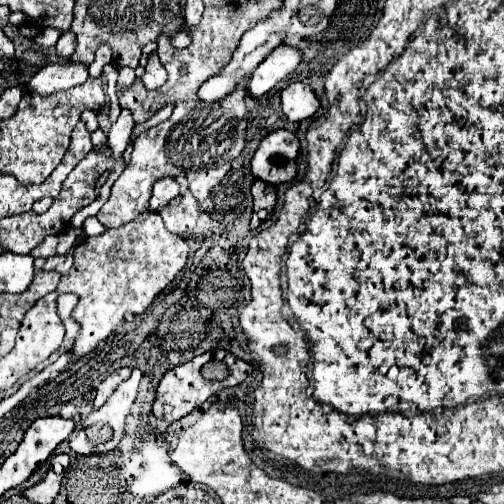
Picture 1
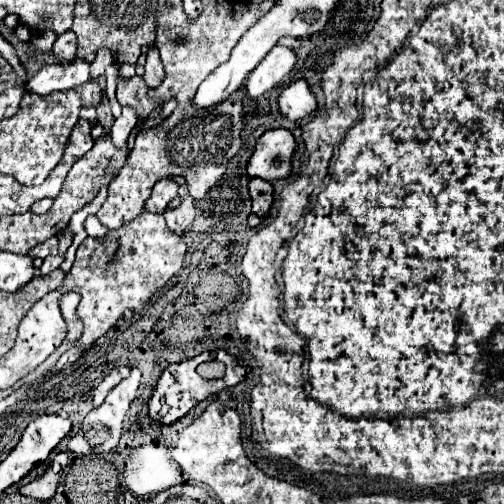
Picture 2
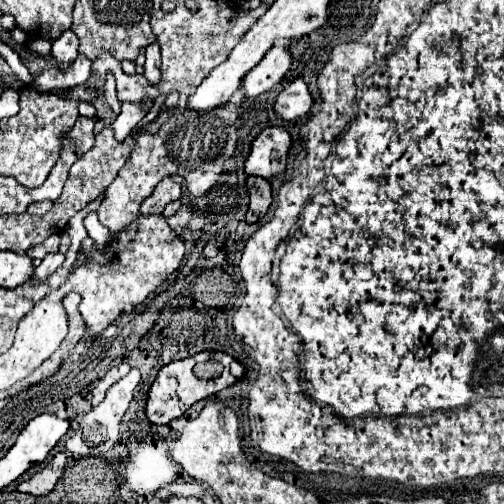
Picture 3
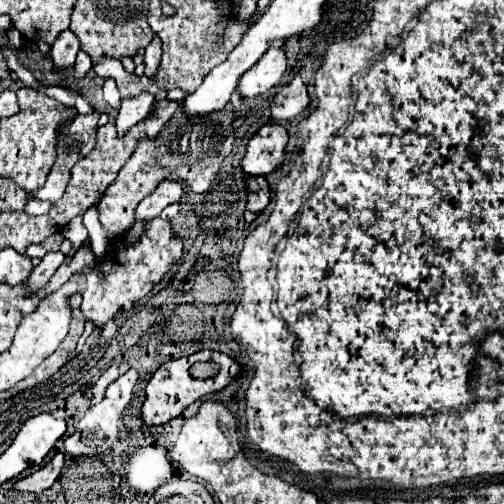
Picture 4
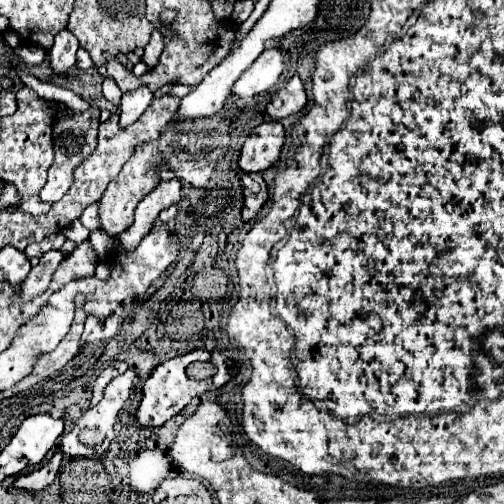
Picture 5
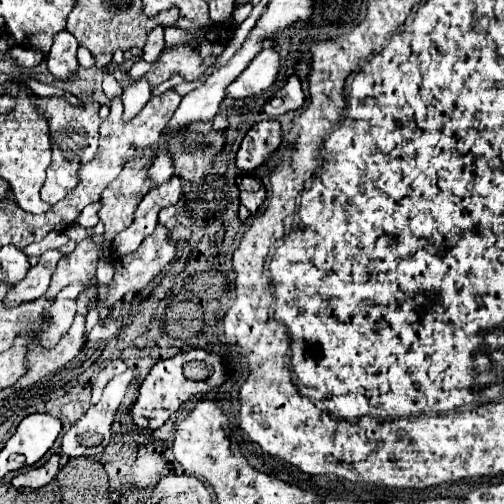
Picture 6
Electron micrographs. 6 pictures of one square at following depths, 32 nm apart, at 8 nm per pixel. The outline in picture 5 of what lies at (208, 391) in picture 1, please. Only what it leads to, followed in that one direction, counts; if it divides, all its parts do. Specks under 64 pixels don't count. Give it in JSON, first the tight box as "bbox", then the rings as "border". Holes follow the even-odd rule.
{"bbox":[136,350,232,428],"border":[[[192,350],[192,352],[188,352],[188,354],[182,354],[182,356],[176,356],[176,358],[172,358],[172,360],[166,360],[166,362],[162,362],[162,364],[158,364],[158,366],[152,370],[152,374],[148,376],[148,380],[144,382],[142,400],[140,400],[138,408],[136,408],[136,420],[138,420],[138,424],[142,424],[142,426],[152,426],[152,428],[162,426],[166,420],[170,420],[174,414],[178,414],[194,396],[202,396],[204,392],[218,389],[222,384],[226,384],[231,378],[229,372],[231,365],[232,360],[221,352],[214,351],[210,354],[210,352],[204,352],[204,350]],[[210,356],[211,362],[218,368],[218,372],[212,378],[202,380],[202,382],[186,378],[184,368],[186,368],[190,362],[194,362],[194,360],[210,360]]]}

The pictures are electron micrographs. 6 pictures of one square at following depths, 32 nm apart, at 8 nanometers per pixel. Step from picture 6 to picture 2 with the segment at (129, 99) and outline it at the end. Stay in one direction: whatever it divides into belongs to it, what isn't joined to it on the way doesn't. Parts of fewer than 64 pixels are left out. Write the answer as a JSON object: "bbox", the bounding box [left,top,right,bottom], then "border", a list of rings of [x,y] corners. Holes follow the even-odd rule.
{"bbox":[110,106,138,148],"border":[[[129,106],[122,107],[121,115],[114,121],[110,135],[115,146],[122,148],[126,146],[129,135],[138,123],[137,114]]]}

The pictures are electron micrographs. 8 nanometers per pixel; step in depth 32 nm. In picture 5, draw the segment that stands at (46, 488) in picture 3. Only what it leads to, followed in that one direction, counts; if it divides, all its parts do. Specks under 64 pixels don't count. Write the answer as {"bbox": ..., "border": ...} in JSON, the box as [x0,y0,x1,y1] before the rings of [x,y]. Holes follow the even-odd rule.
{"bbox":[14,452,62,490],"border":[[[56,452],[48,462],[46,466],[38,468],[38,470],[32,470],[28,474],[20,474],[16,480],[14,480],[14,486],[16,488],[28,488],[28,490],[42,490],[46,488],[58,474],[60,470],[60,460],[62,460],[62,454]]]}

